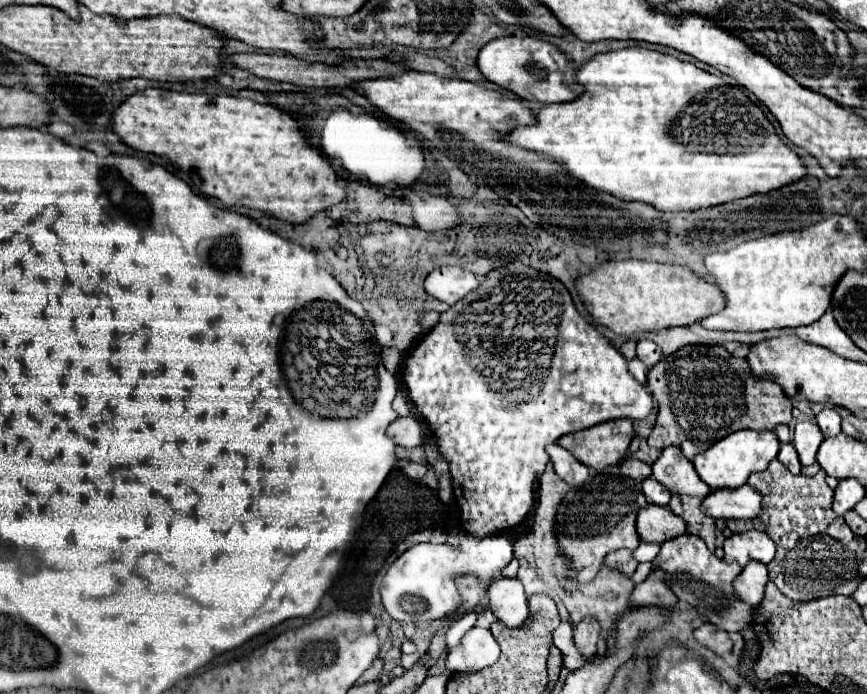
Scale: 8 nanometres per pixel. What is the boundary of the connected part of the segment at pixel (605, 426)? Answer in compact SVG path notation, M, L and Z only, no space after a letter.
M621 418L565 434L557 444L567 448L581 464L601 472L603 468L623 460L633 436L635 432L631 420Z

